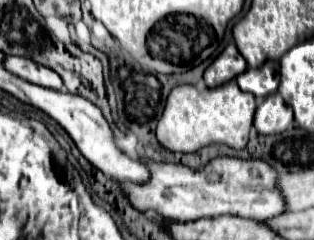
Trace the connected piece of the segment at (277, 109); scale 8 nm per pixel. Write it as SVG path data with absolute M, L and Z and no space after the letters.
M278 93L268 95L254 115L254 127L260 135L284 133L292 125L292 121L294 115L290 111L290 105L286 105L286 101Z

